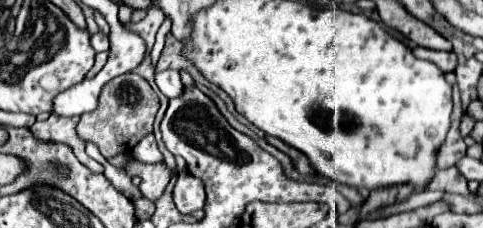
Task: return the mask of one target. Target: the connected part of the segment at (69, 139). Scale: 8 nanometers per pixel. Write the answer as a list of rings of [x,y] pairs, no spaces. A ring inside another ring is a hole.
[[[50,116],[44,122],[36,122],[30,132],[36,140],[46,140],[46,142],[60,142],[70,146],[77,154],[77,158],[81,163],[87,163],[87,167],[91,171],[103,173],[103,166],[100,166],[96,160],[90,158],[84,152],[84,142],[78,138],[76,134],[76,124],[78,118],[62,118],[62,116]]]

